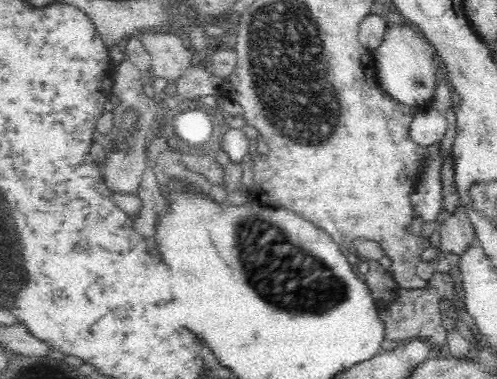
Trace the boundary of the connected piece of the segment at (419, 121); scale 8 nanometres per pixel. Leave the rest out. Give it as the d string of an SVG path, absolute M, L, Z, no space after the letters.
M431 104L420 106L410 123L410 140L420 146L432 146L443 139L447 126L444 113L433 108Z

